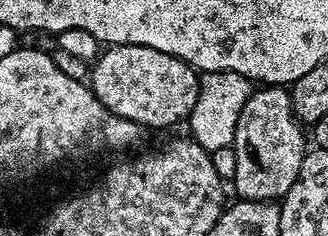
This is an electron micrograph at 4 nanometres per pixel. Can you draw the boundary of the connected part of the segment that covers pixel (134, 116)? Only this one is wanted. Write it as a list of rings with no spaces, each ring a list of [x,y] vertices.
[[[121,43],[109,46],[91,64],[90,86],[111,115],[134,121],[144,129],[172,127],[175,123],[183,124],[191,115],[198,101],[200,75],[195,67],[170,53]]]

